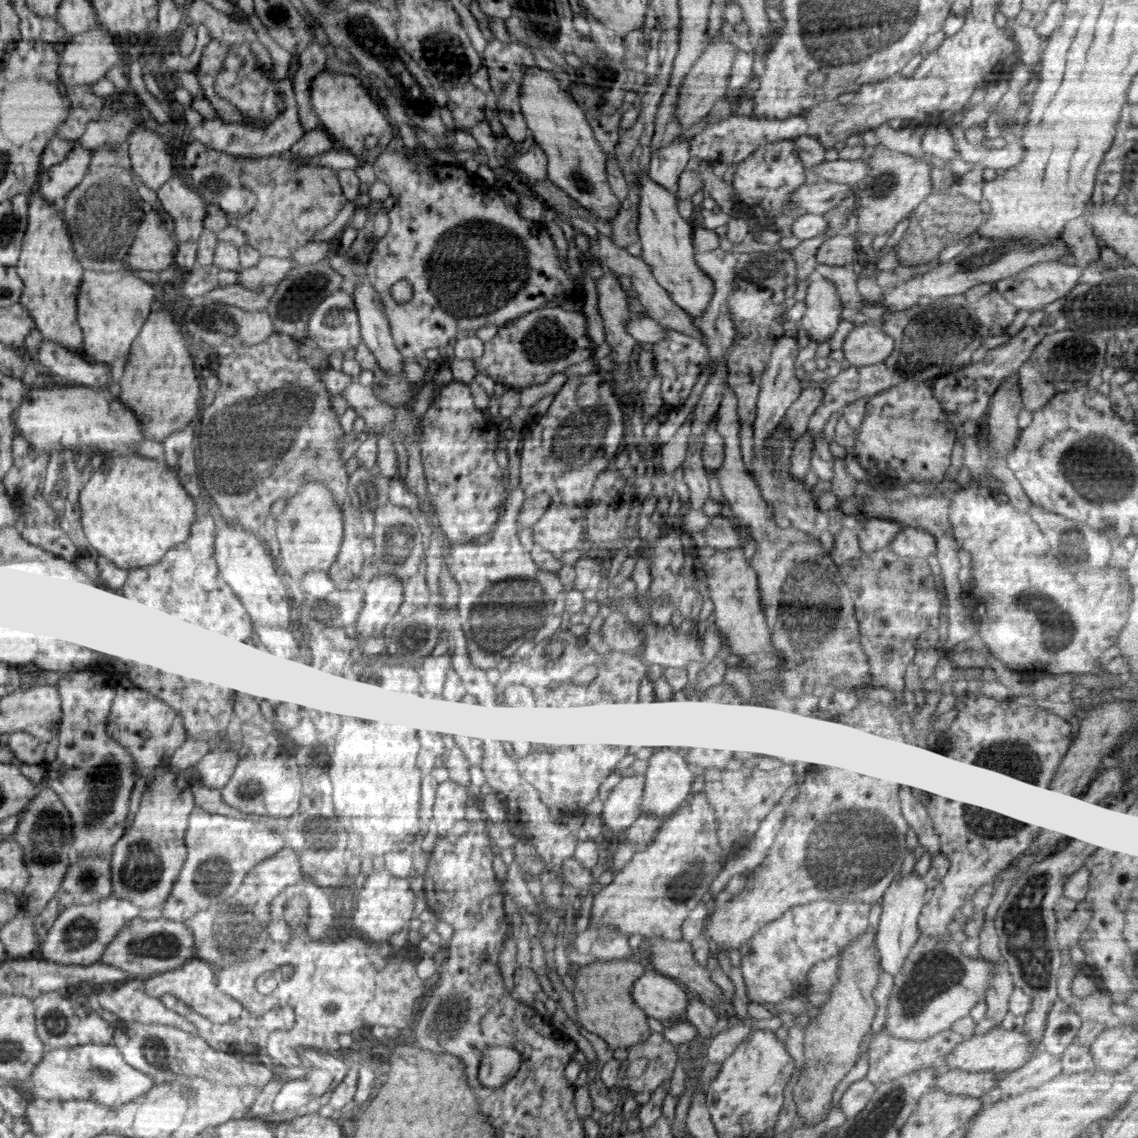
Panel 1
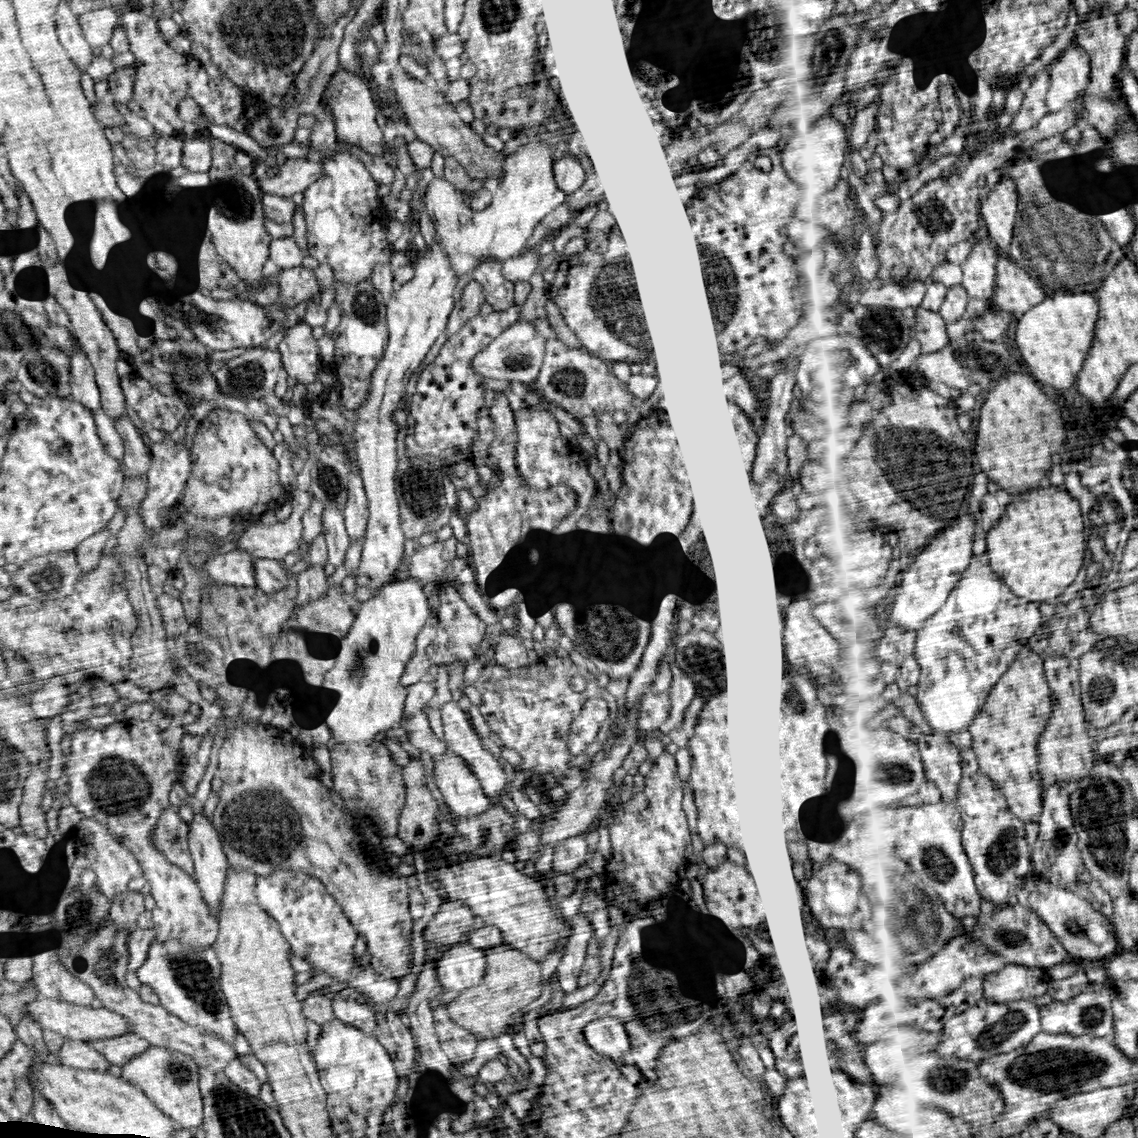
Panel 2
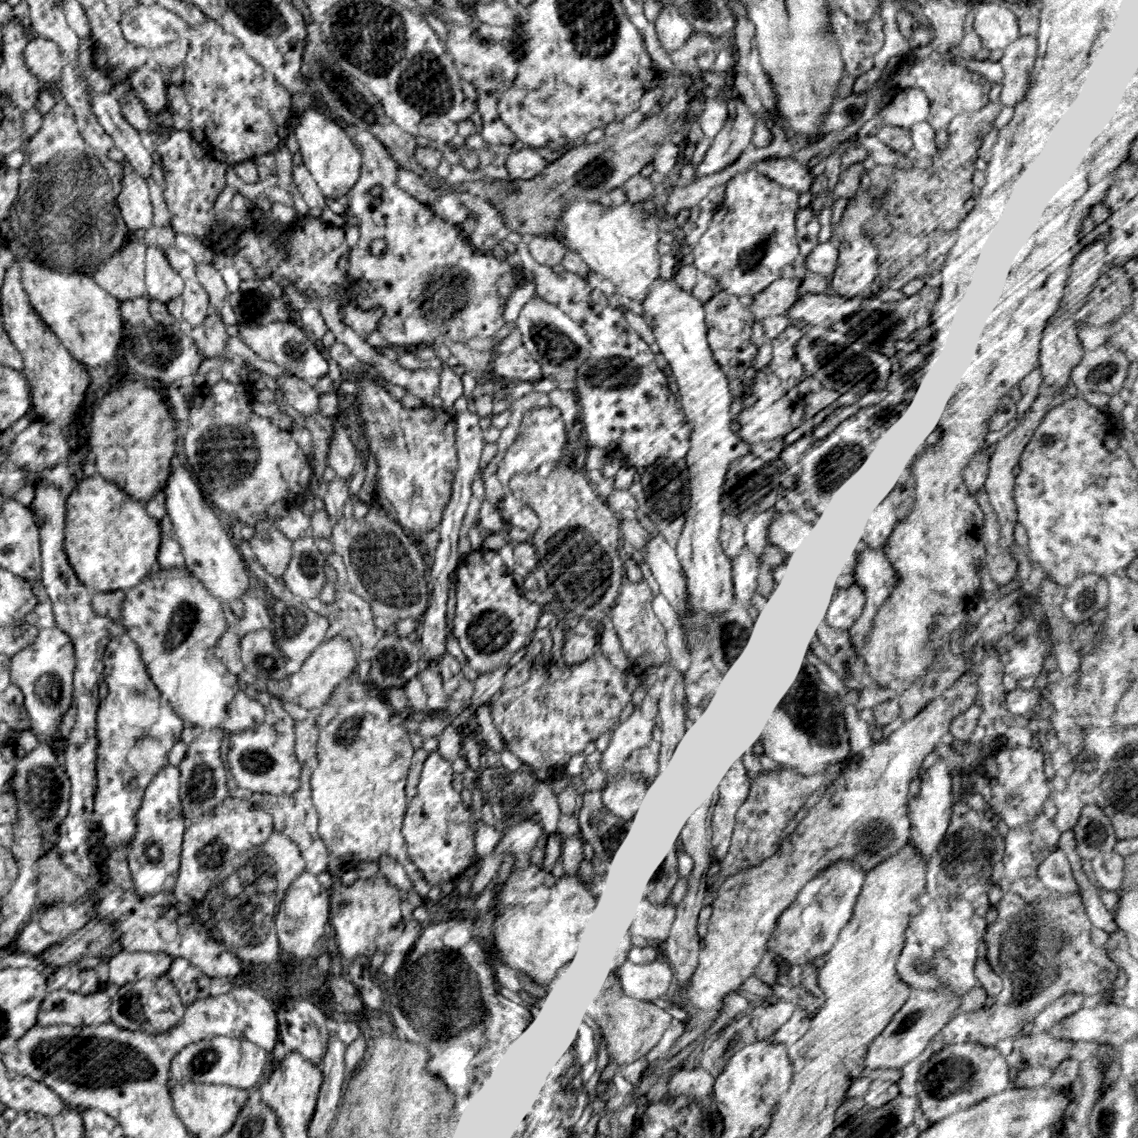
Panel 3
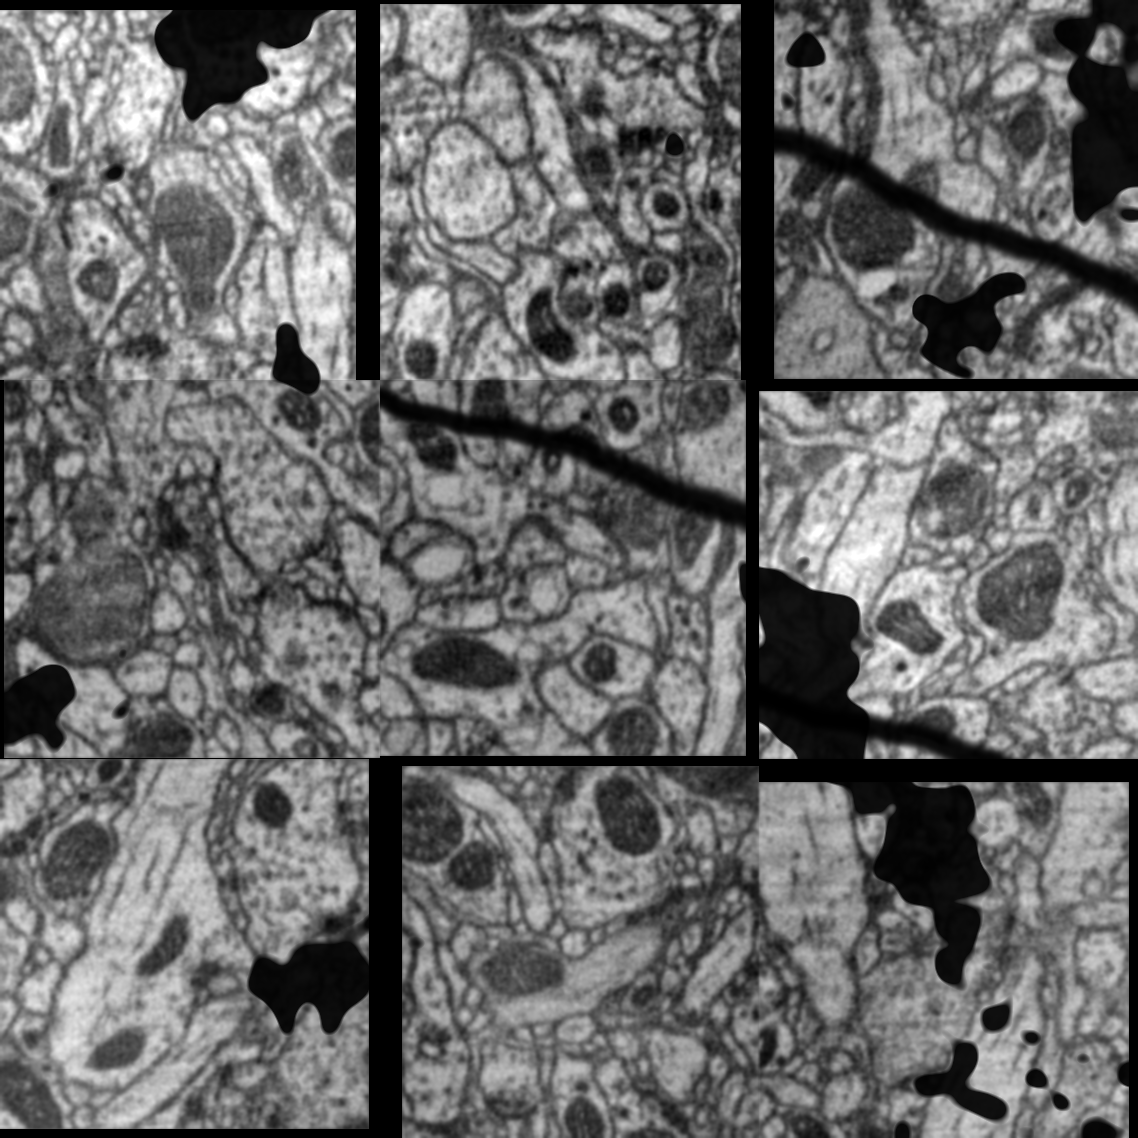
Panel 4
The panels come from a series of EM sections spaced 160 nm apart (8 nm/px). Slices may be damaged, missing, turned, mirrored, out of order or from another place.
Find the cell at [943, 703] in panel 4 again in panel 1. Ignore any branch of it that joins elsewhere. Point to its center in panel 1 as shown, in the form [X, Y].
[939, 1114]

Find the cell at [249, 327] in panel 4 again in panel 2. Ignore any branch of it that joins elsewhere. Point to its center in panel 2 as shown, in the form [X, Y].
[460, 631]

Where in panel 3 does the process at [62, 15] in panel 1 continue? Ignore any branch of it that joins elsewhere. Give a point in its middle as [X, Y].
[44, 57]

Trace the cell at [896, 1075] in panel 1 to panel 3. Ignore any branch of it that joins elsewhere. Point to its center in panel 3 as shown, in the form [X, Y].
[1047, 951]

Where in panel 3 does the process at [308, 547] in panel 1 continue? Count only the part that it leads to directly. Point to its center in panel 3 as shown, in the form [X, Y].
[275, 551]

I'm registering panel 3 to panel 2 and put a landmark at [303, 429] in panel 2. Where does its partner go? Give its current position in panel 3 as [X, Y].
[791, 422]

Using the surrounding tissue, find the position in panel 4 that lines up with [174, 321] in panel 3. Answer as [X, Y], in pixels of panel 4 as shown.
[194, 716]

